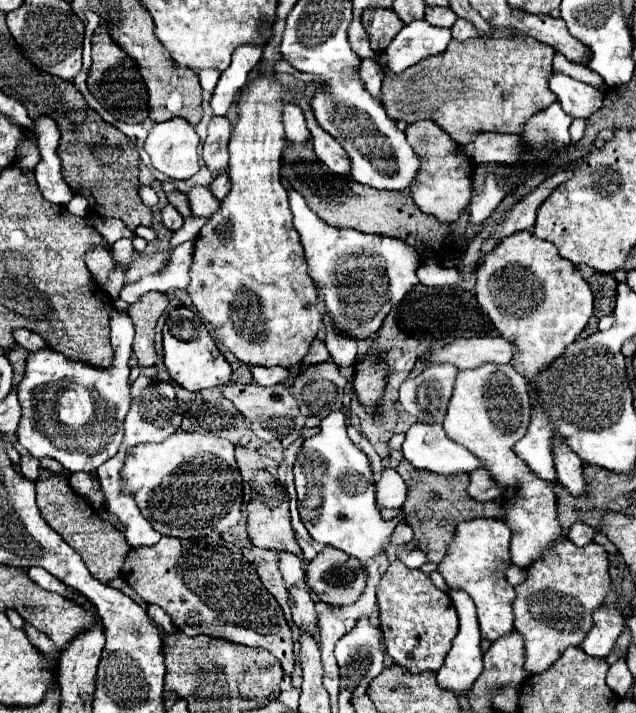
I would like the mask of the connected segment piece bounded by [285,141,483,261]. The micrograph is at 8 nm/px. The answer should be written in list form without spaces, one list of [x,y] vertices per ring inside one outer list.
[[[307,141],[303,147],[291,147],[285,149],[285,173],[295,191],[299,191],[309,209],[321,217],[325,223],[339,227],[339,229],[357,229],[363,233],[377,233],[377,235],[389,235],[407,241],[409,247],[413,247],[421,259],[453,259],[459,253],[459,237],[465,237],[467,241],[477,237],[483,225],[471,227],[469,223],[469,207],[463,209],[461,217],[455,223],[441,223],[433,215],[423,213],[419,207],[415,207],[409,193],[401,191],[379,191],[373,187],[365,187],[351,179],[349,175],[335,175],[323,165],[315,153],[313,143]]]

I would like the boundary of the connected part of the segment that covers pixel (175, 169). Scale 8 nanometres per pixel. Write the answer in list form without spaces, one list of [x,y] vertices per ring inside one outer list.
[[[181,117],[157,123],[145,139],[153,167],[171,179],[189,179],[199,171],[197,145],[199,135]]]

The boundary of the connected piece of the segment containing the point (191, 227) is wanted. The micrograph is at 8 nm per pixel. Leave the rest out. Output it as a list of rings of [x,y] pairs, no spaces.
[[[191,217],[191,219],[185,219],[183,227],[175,231],[173,239],[171,239],[171,249],[183,241],[189,241],[189,239],[197,239],[201,227],[207,223],[207,219],[197,219],[197,217]]]

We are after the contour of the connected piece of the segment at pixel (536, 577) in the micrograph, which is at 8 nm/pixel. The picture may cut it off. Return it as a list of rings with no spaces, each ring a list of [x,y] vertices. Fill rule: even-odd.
[[[569,539],[553,543],[541,561],[527,567],[527,579],[515,587],[517,597],[513,601],[515,631],[523,637],[527,675],[543,673],[567,647],[583,643],[587,631],[593,627],[593,611],[603,605],[611,587],[607,569],[609,559],[601,545],[575,547]]]

